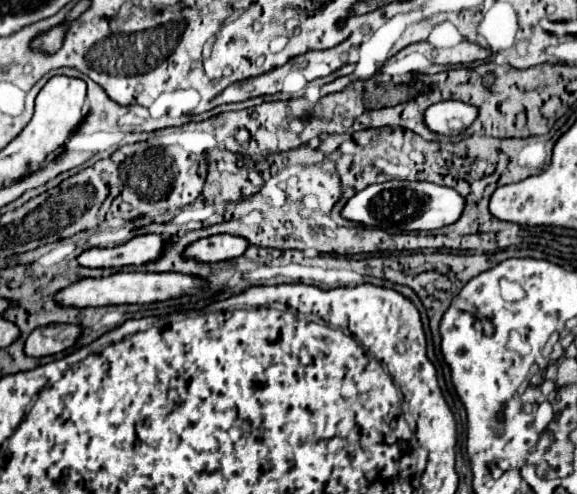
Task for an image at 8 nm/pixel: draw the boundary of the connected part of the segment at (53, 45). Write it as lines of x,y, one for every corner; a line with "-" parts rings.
65,24
51,28
49,32
41,34
37,40
33,40
33,46
35,46
35,48
43,48
45,52
55,52
55,50
59,50
59,48
61,48
61,44
63,44
65,28
67,28

